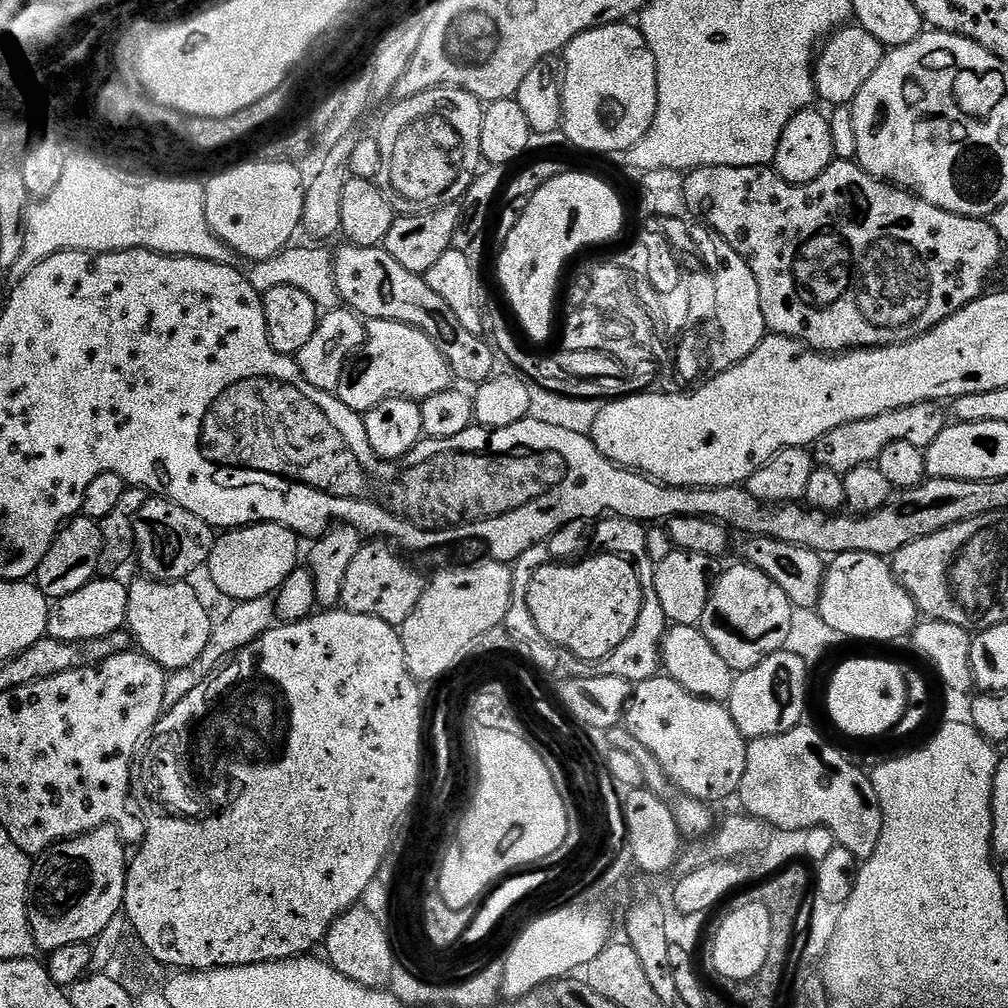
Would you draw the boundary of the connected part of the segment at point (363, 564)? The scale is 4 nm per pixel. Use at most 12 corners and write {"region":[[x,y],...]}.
{"region":[[380,538],[346,570],[343,611],[399,626],[426,580]]}

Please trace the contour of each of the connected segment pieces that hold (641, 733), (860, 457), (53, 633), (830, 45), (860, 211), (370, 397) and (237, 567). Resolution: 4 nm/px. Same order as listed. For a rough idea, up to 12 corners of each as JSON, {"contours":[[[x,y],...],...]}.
{"contours":[[[666,674],[626,727],[685,797],[735,797],[748,740],[723,703]],[[939,403],[830,430],[819,467],[841,474],[879,461],[890,442],[927,449],[946,426]],[[97,578],[48,609],[48,636],[77,644],[128,622],[128,584]],[[845,26],[823,41],[814,60],[817,97],[851,105],[884,44]],[[833,159],[693,168],[768,332],[905,344],[985,295],[1006,249]],[[370,320],[335,395],[363,414],[453,384],[426,334]],[[281,524],[217,535],[206,565],[229,601],[272,596],[302,560]]]}

